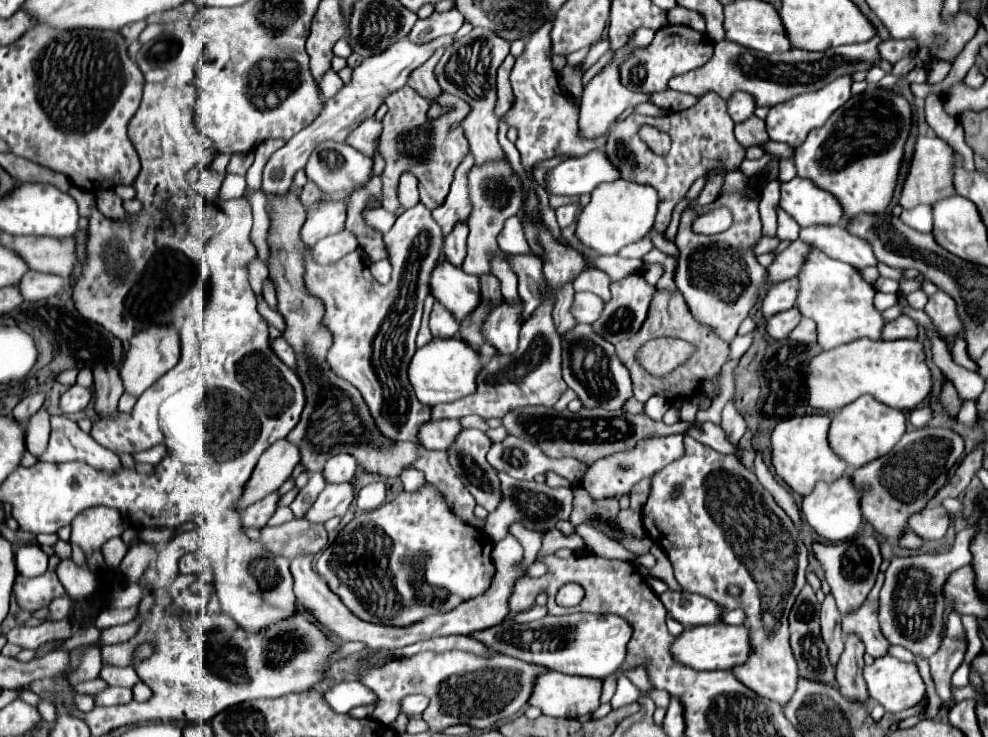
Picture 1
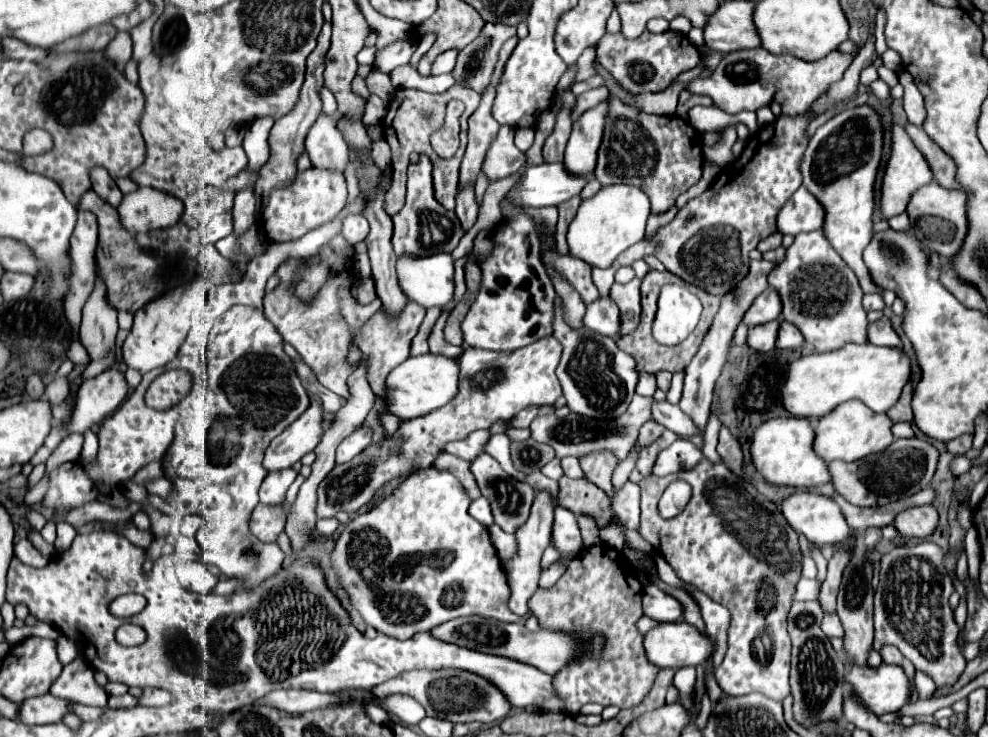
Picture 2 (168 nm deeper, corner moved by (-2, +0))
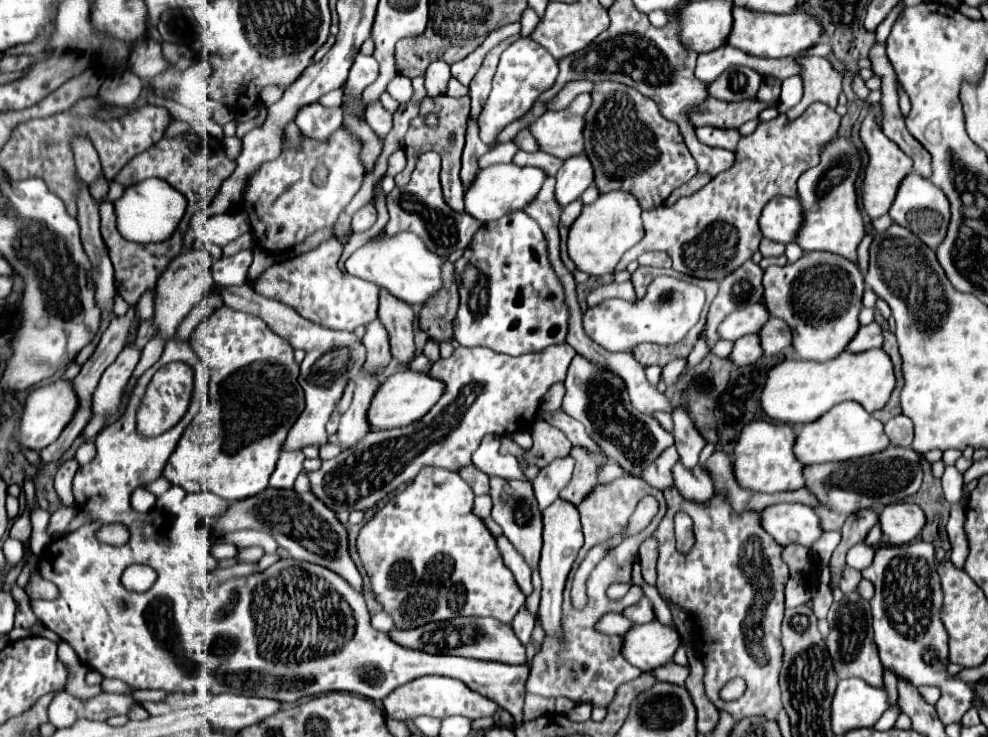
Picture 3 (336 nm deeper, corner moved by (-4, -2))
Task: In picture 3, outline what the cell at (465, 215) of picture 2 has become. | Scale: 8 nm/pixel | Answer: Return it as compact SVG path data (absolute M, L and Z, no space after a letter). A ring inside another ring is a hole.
M468 121L468 133L466 133L466 147L462 153L462 185L464 189L470 187L470 183L474 183L480 167L478 167L478 159L488 153L492 147L486 145L480 137L478 137L478 125Z

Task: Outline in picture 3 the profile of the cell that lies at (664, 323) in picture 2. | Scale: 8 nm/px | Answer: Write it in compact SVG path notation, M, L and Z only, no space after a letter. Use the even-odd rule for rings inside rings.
M662 275L650 283L646 297L638 299L636 303L626 303L624 299L606 299L594 307L588 307L584 313L584 331L608 351L632 351L632 347L638 343L672 345L680 343L698 323L702 307L704 291L700 287Z

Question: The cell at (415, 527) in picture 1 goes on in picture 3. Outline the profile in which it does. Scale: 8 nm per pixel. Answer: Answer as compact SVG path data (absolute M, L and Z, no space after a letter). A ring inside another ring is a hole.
M426 467L360 529L356 539L360 561L370 577L376 601L394 619L394 629L416 629L426 623L448 621L458 615L494 617L502 623L512 623L518 609L526 603L526 595L502 561L496 539L484 521L472 513L472 503L474 491L456 471Z

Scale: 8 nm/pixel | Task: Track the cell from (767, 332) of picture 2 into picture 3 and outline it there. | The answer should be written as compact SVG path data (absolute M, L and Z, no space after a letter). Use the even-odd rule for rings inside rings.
M756 333L752 335L744 335L734 343L734 351L730 353L730 359L734 361L734 365L742 367L742 365L752 365L762 357L762 345L760 345L760 337Z

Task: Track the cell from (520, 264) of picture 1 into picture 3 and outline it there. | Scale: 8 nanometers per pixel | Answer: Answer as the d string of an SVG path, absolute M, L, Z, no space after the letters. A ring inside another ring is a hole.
M574 355L564 387L566 395L562 409L570 417L582 421L586 433L600 445L600 449L632 477L640 477L642 467L646 467L646 463L652 463L668 445L674 443L672 435L664 431L656 419L634 411L624 381L604 365L592 363L582 355Z

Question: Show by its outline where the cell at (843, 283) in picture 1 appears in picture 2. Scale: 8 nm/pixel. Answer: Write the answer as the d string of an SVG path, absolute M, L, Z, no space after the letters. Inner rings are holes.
M822 231L796 235L786 259L778 263L768 283L780 293L784 319L800 329L806 343L816 351L836 351L848 343L866 343L868 319L862 307L862 289L844 259L832 249Z

